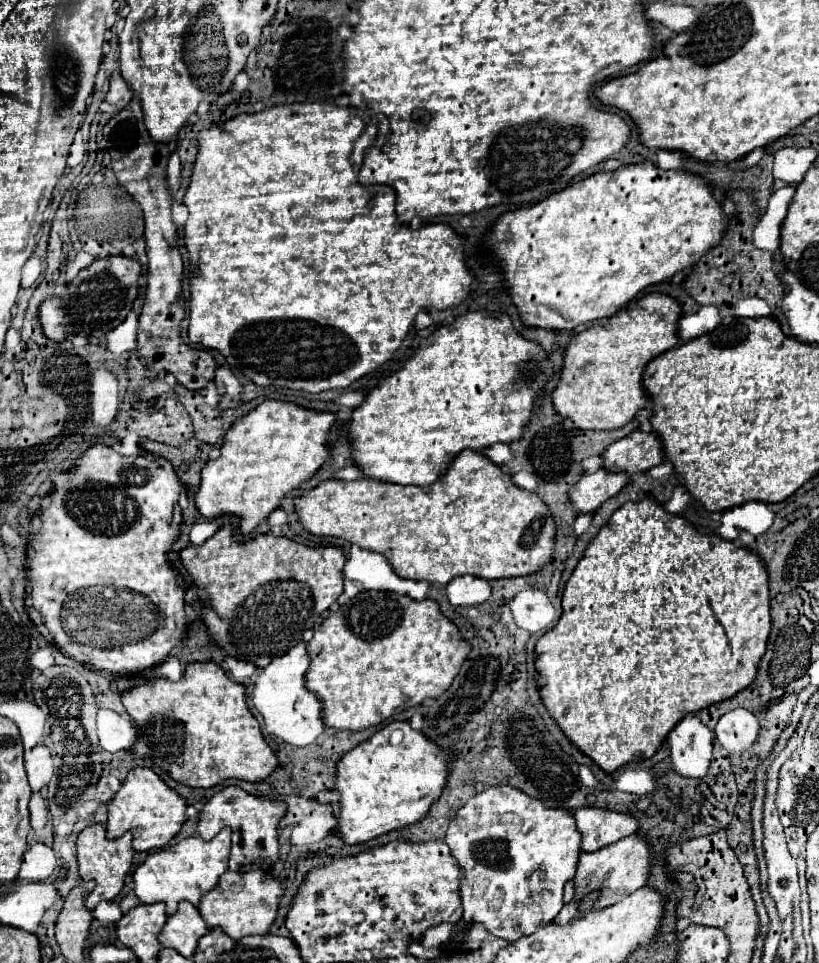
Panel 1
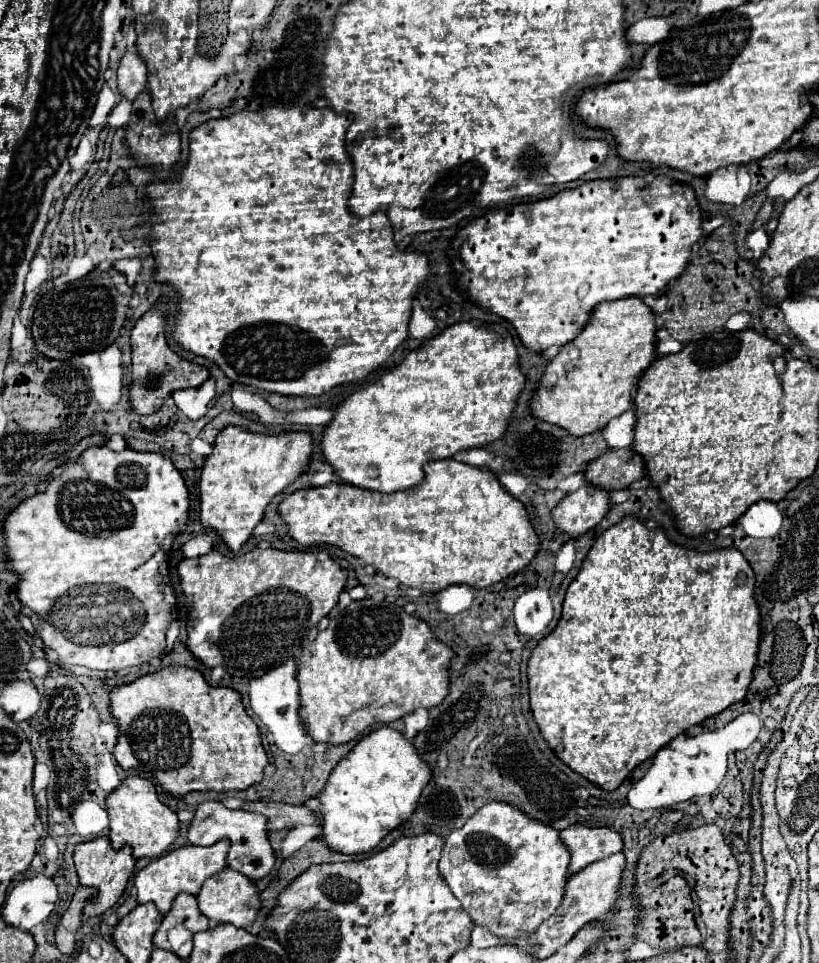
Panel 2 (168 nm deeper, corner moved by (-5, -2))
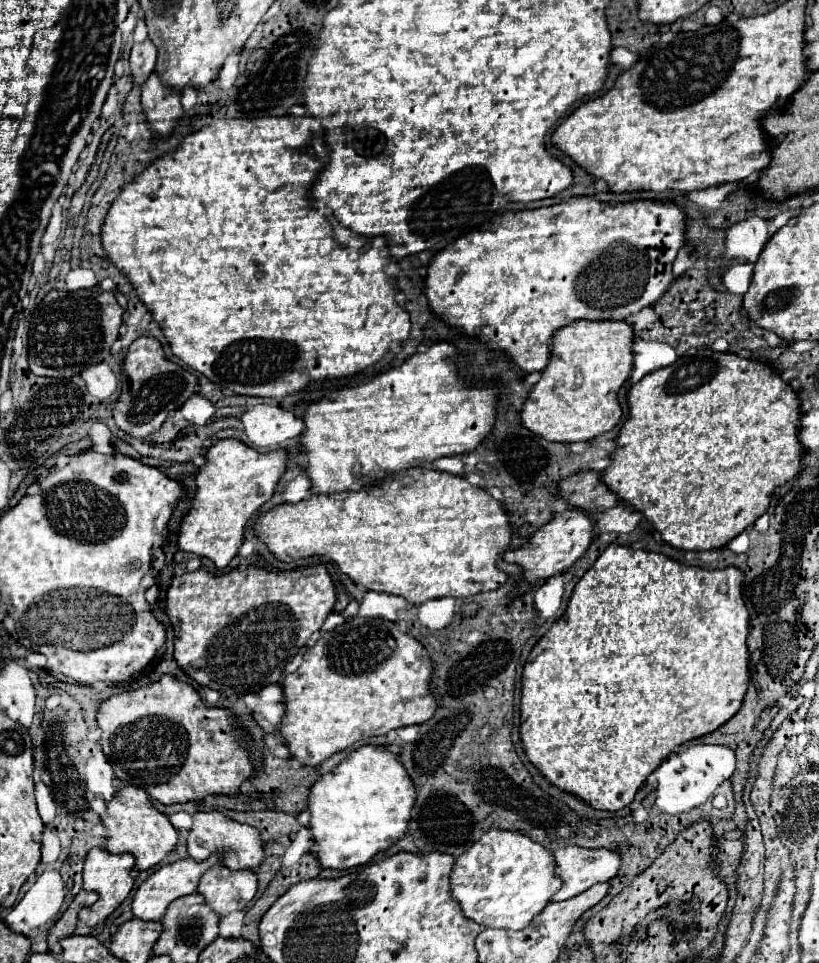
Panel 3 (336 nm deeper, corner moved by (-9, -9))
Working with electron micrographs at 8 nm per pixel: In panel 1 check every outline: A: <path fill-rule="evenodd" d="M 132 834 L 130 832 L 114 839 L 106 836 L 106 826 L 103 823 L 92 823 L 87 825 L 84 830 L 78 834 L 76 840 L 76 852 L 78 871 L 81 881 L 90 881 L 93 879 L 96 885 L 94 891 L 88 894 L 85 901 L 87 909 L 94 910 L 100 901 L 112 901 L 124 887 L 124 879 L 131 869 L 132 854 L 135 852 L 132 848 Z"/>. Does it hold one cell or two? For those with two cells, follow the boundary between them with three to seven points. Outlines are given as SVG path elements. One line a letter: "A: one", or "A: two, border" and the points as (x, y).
A: one

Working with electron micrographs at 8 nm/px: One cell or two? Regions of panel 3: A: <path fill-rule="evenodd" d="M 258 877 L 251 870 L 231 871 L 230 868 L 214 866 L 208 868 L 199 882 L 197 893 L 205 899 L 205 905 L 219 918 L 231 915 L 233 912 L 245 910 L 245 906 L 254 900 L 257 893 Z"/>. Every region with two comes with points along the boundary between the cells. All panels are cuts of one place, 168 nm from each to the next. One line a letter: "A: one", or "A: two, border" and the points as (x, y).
A: one

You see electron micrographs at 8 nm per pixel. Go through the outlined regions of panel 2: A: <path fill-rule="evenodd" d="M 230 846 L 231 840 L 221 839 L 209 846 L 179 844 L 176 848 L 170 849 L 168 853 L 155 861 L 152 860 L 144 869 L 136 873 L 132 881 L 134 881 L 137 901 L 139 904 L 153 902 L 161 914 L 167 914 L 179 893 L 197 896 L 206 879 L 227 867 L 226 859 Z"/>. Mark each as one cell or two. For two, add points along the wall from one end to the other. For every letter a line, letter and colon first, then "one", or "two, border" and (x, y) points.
A: one

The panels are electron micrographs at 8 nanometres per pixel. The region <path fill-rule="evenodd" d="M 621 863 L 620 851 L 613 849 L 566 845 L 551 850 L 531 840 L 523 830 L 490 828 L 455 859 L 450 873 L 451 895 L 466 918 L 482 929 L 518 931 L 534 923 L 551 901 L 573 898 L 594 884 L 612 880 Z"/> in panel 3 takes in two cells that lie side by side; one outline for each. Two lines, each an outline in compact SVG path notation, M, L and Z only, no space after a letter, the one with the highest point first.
M490 828L455 859L450 873L450 886L451 895L459 902L463 914L482 929L503 928L518 931L538 919L539 913L552 901L551 897L563 887L563 883L556 874L553 850L549 846L534 842L524 835L523 830Z
M566 845L561 849L553 849L553 857L556 865L556 874L561 877L563 883L563 887L551 897L554 902L573 898L573 896L591 888L594 884L612 880L618 873L622 863L620 851L605 847L591 849Z

